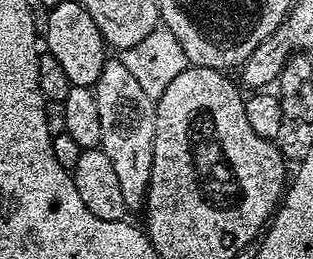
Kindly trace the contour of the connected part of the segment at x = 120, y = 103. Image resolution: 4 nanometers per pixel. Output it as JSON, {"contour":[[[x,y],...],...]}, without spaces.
{"contour":[[[108,58],[103,64],[93,88],[97,101],[97,114],[101,121],[101,141],[99,147],[109,157],[113,170],[117,172],[117,181],[121,185],[121,197],[125,201],[128,212],[142,212],[147,202],[149,177],[153,173],[153,137],[155,136],[156,100],[145,97],[141,84],[125,69],[122,58]]]}

